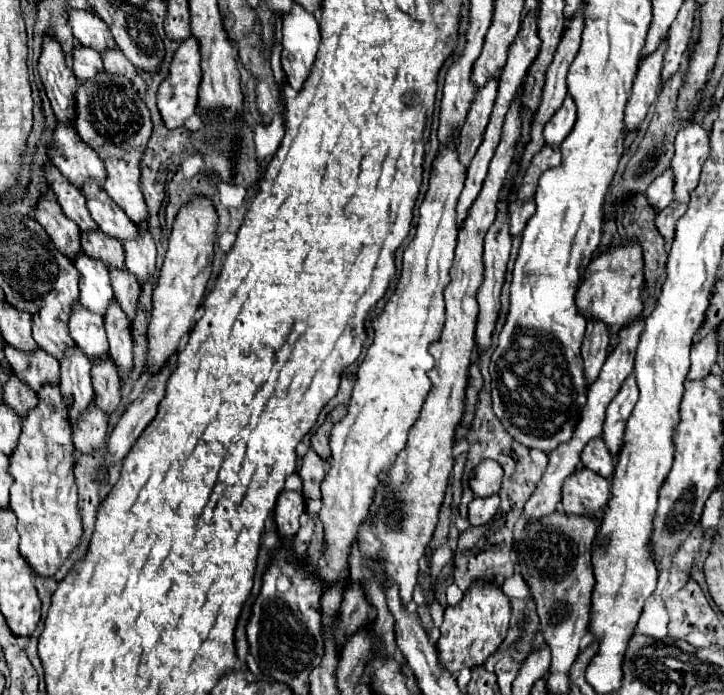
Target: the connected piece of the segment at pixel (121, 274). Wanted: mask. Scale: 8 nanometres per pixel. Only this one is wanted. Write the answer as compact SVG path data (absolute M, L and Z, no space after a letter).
M109 270L109 274L111 274L111 286L115 290L115 300L127 314L127 318L133 322L137 316L137 304L141 294L137 278L129 270Z

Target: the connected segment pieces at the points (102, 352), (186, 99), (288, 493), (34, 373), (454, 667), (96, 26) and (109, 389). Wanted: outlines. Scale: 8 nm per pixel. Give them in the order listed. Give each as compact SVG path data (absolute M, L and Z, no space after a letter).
M79 302L69 320L69 332L77 342L77 346L93 364L99 362L101 356L109 356L109 342L103 328L103 318L97 314L91 314Z
M189 36L185 42L179 44L173 62L169 66L169 76L159 86L157 104L159 112L163 116L163 122L167 128L179 128L185 126L187 118L195 114L197 108L197 94L199 94L199 82L201 82L201 60L199 60L199 42L195 42L195 36Z
M283 490L277 498L275 520L279 534L289 540L299 530L299 518L305 512L305 498L297 490Z
M5 346L5 356L21 382L27 382L27 386L35 392L39 392L39 386L59 384L59 362L53 356L47 356L41 348L37 354L23 354L11 346Z
M483 582L483 586L471 586L465 592L463 600L455 606L445 608L445 620L441 624L441 638L437 640L437 652L441 664L457 674L463 666L479 666L491 654L497 652L501 642L509 632L511 622L511 604L507 594L497 582Z
M71 10L69 12L69 24L73 28L73 36L87 48L95 48L99 54L103 50L115 48L115 38L107 30L107 24L85 10Z
M103 358L91 368L95 386L95 404L109 416L119 410L121 404L121 380L111 358Z

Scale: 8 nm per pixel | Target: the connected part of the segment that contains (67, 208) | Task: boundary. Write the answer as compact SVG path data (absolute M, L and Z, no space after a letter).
M47 166L47 180L49 180L51 190L57 194L57 200L61 204L65 216L71 218L73 222L77 222L81 232L99 228L95 224L95 220L91 218L91 214L87 212L85 196L75 186L71 186L71 182L67 182L67 178L63 178L63 174L55 166Z

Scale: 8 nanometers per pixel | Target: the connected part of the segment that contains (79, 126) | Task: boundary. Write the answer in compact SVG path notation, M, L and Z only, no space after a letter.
M99 72L91 82L79 84L77 90L77 118L75 130L83 142L87 142L103 160L107 170L105 192L125 210L135 224L147 224L149 210L139 188L143 150L151 136L149 110L135 92L133 84L123 76Z

